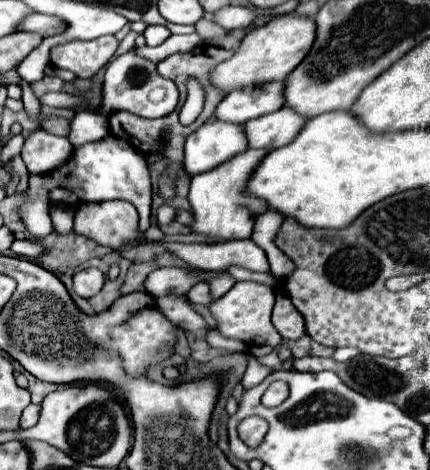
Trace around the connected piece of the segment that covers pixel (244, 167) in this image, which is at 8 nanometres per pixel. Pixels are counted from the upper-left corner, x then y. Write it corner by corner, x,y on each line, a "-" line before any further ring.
245,151
239,155
239,159
231,159
231,163
225,163
223,167
217,167
215,171
201,173
191,179
189,189
189,205
193,213
193,221
189,225
191,233
205,235
215,241
231,241
231,239
249,239
253,231
253,219
263,213
263,203
259,199
251,199
243,195
243,187
259,159
263,159
267,151

